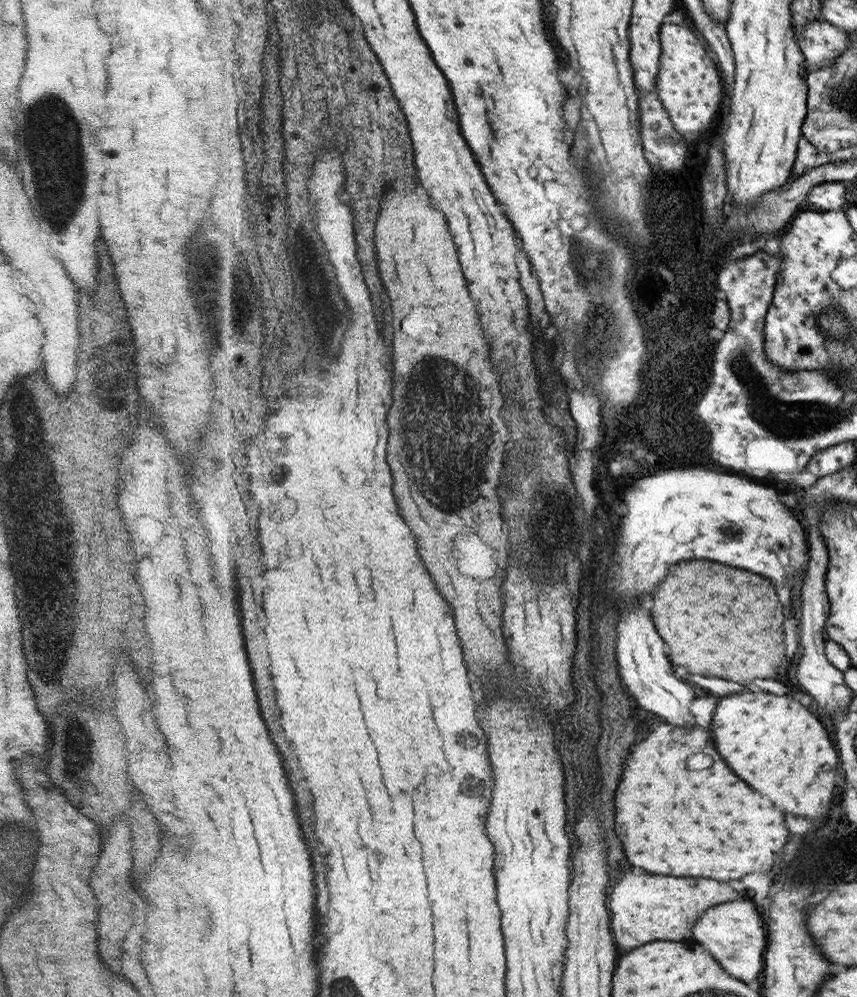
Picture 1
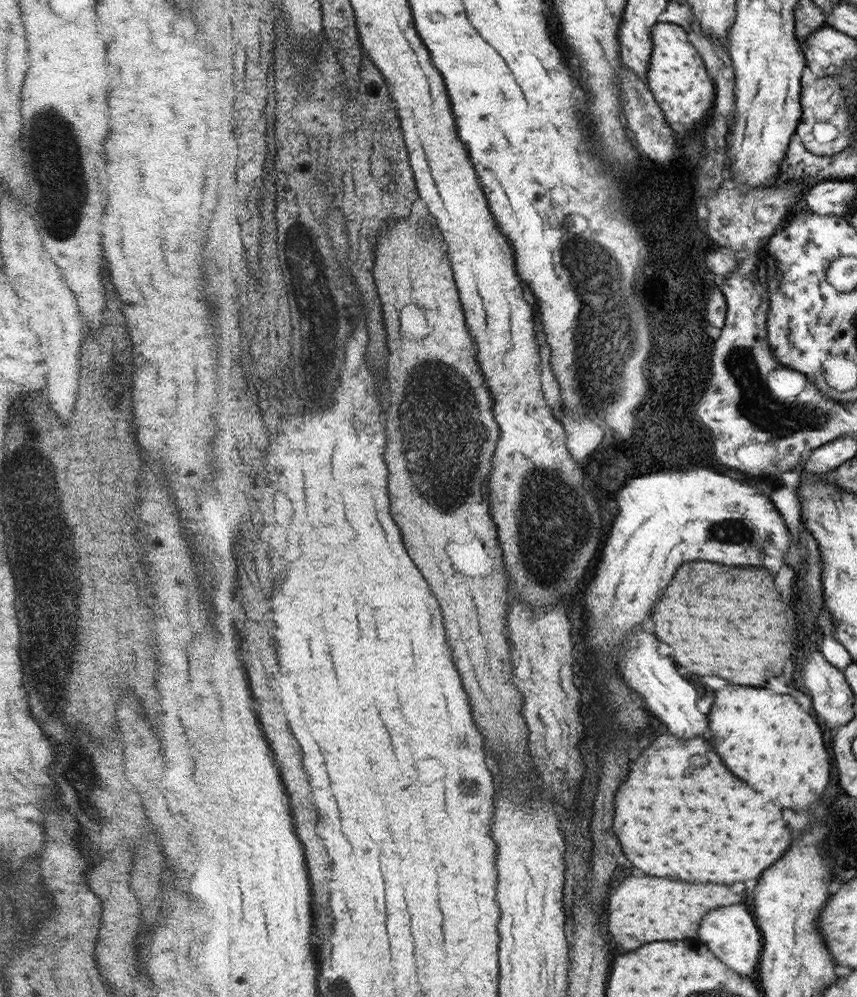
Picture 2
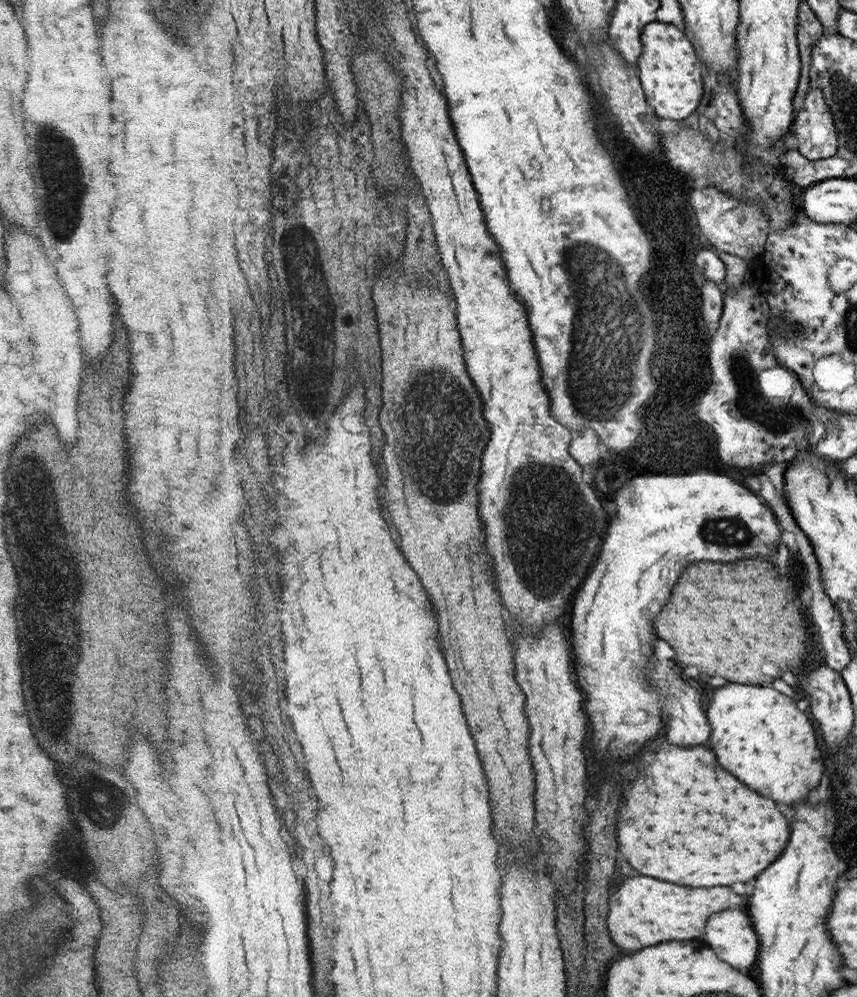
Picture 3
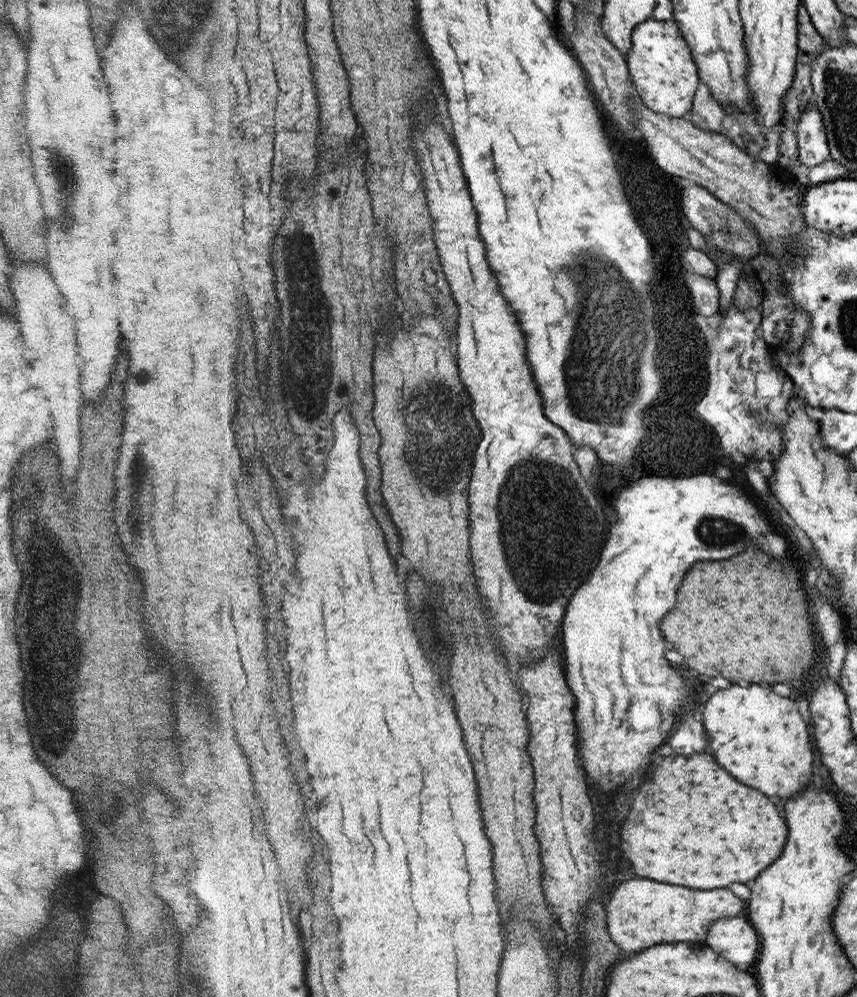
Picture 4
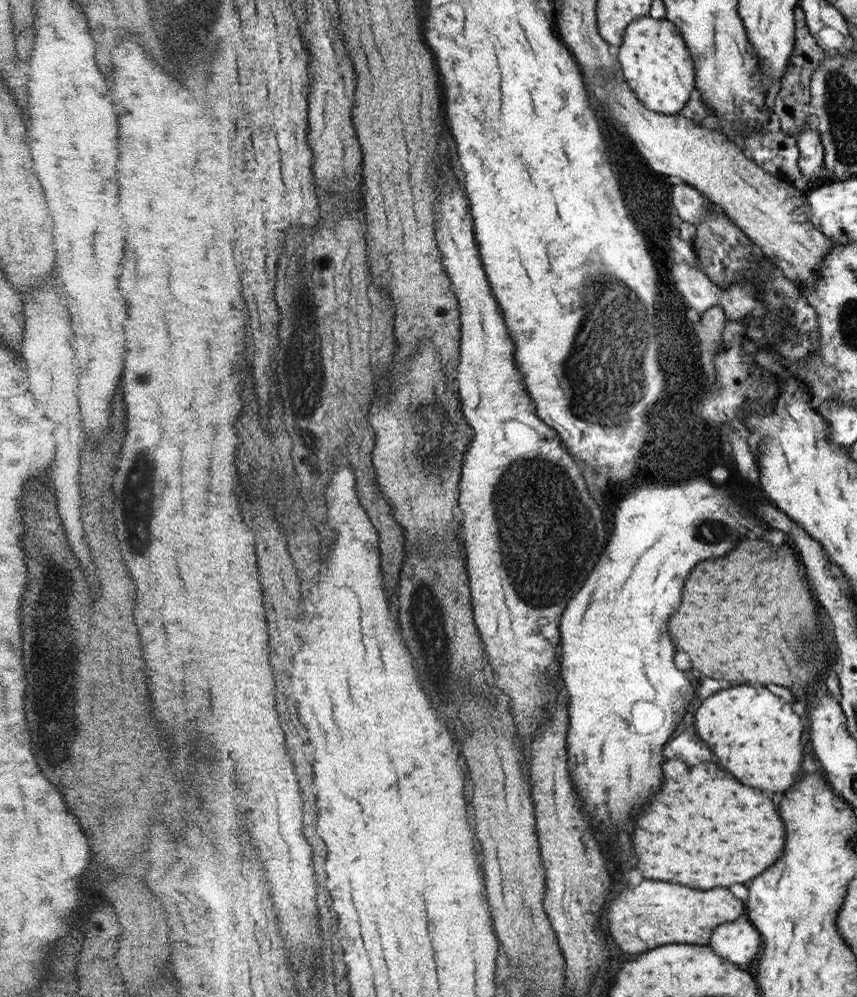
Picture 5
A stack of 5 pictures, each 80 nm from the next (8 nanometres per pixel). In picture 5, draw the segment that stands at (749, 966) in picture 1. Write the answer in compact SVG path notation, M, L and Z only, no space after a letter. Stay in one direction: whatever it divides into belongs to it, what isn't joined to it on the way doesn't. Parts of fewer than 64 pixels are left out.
M742 916L738 922L718 926L718 930L714 930L714 938L710 938L708 944L714 946L722 958L730 958L730 962L746 966L752 964L760 952L762 940L758 931L746 916Z

